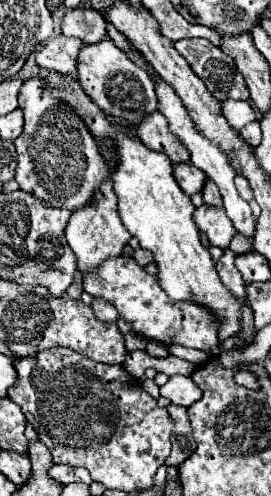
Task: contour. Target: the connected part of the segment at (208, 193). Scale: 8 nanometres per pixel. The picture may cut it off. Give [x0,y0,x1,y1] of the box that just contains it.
[203,180,223,206]

